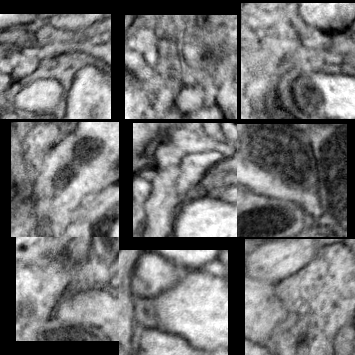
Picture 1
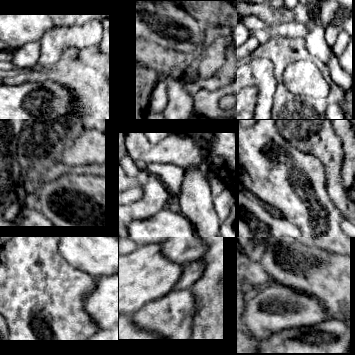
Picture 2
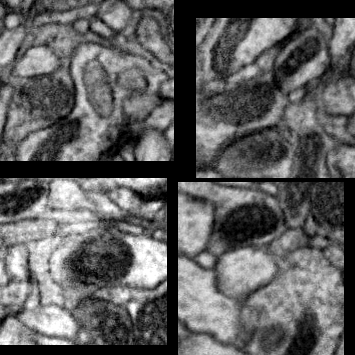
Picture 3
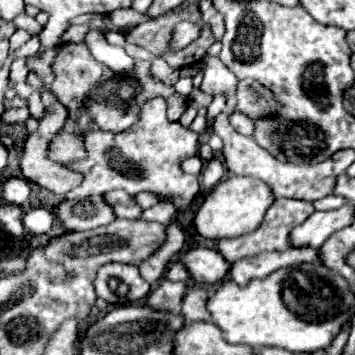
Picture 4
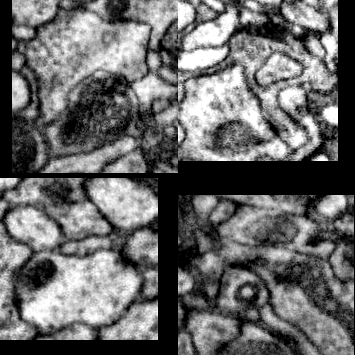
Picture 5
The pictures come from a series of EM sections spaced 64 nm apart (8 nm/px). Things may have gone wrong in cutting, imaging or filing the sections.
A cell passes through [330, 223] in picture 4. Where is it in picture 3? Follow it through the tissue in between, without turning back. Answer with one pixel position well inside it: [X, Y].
[242, 273]

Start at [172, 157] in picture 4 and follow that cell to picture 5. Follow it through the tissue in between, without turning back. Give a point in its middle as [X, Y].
[224, 125]

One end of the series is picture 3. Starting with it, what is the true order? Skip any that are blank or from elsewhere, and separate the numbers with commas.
3, 2, 1, 5, 4

